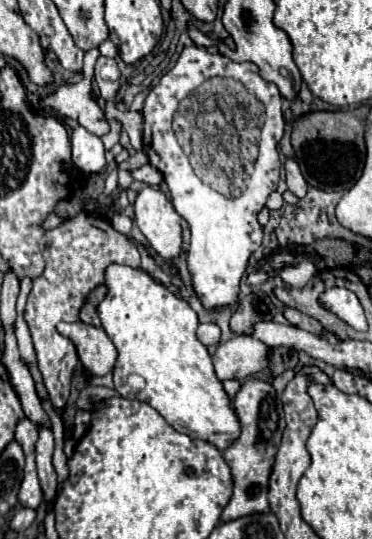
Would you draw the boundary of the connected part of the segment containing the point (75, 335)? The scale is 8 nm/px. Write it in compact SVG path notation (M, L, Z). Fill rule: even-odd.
M61 322L57 330L67 336L79 354L79 360L91 376L105 376L117 362L117 350L103 328L95 328L85 322Z

